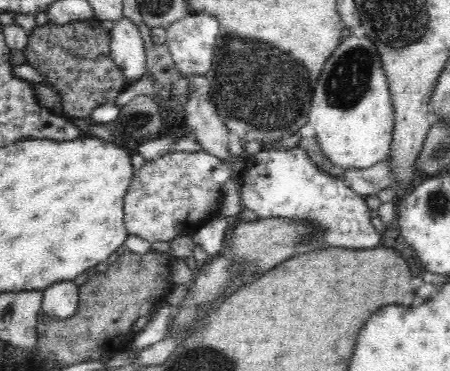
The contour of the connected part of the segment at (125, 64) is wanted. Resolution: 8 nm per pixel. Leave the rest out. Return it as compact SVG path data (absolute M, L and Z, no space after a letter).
M126 15L113 24L110 56L128 81L140 78L145 72L147 56L140 27Z

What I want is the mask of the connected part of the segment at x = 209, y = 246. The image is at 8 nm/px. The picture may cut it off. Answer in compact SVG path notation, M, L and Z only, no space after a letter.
M214 214L212 220L206 221L193 235L189 235L193 246L200 246L204 252L208 253L209 258L220 256L226 248L231 226L224 216Z

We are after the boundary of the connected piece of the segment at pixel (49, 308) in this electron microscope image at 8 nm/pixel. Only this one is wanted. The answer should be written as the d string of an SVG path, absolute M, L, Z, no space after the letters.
M75 281L54 283L43 291L40 313L54 319L69 318L74 316L78 302L79 286Z

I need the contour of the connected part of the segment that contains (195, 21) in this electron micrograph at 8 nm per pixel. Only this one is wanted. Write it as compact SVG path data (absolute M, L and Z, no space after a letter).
M204 12L189 15L175 20L167 28L166 47L170 53L170 58L176 67L176 70L184 77L192 78L194 76L206 76L211 72L211 61L214 60L214 50L219 32L218 19L214 15L208 15Z

